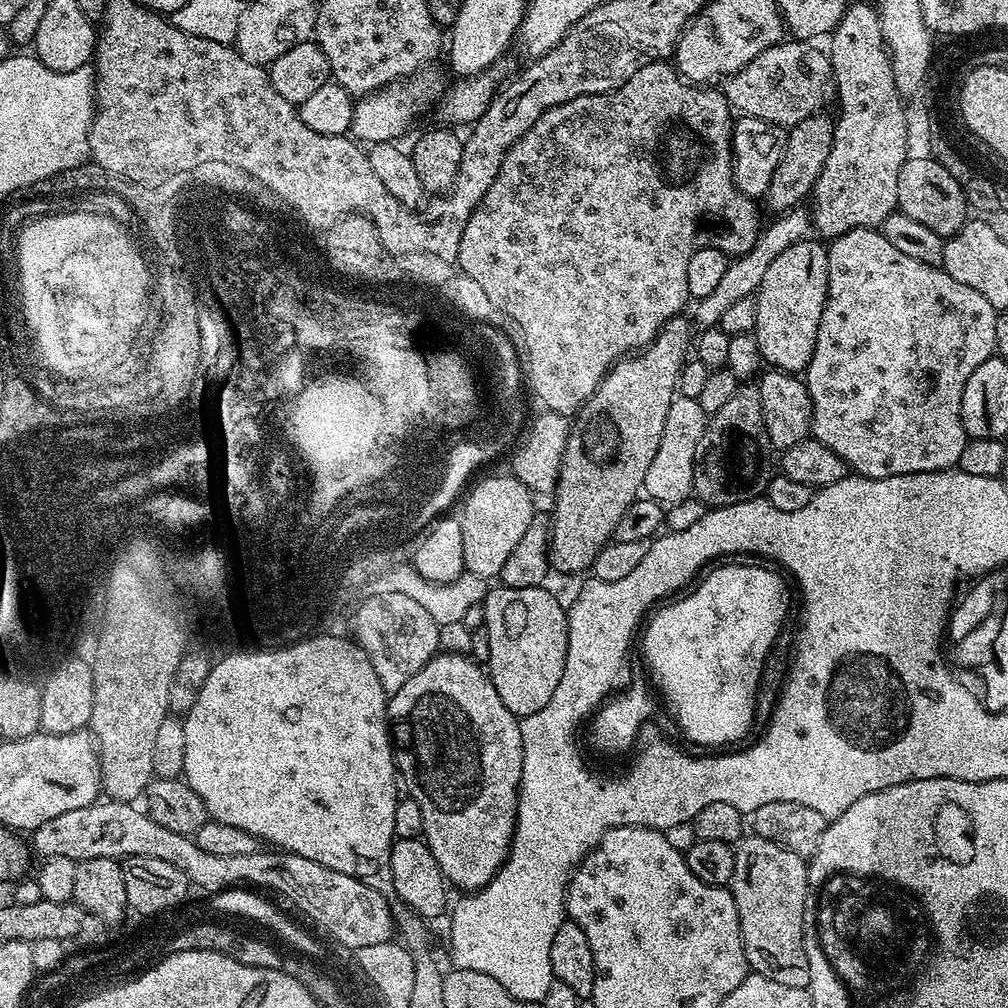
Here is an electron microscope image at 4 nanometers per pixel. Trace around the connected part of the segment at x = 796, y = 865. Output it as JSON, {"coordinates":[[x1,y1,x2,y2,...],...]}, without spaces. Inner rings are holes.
{"coordinates":[[751,834,745,835,735,849,730,891,734,906,738,906,738,922,749,969,774,978,774,982,782,982,782,986,807,988,810,962,806,958,804,927,810,889,805,857,778,846,778,842]]}

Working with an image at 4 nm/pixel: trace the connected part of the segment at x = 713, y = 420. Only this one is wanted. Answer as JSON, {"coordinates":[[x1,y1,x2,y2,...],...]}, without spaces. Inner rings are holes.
{"coordinates":[[760,396,756,402,725,402,713,416,707,417,694,454,695,499,714,509,763,497,773,472,774,449,766,434]]}

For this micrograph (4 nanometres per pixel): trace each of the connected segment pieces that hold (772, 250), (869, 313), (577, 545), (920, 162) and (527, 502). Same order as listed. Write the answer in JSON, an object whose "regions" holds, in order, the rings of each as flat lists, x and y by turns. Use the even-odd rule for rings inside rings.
{"regions":[[[807,207,789,208,787,212,777,215,773,220,776,221,769,228,767,225,761,231,759,239,756,240,756,245,748,253,733,259,729,263,725,276,718,282,718,287,711,294,706,294,706,298,695,301,696,320,700,323,701,329,717,327,722,314,726,314,727,308,733,302,738,302,747,296,755,297,756,291,760,289,762,278,766,274,766,266,770,266,770,262,774,262,774,258,778,258,778,254,782,254,782,250,787,250,789,246,794,246,809,235,810,212]],[[855,228,846,234,835,237,827,245,828,250,828,301,822,310,822,322,818,326,818,338,814,342,814,354,810,358,808,367,803,373,802,379,808,386,810,394,810,402,812,403,812,431,811,435,818,442,822,442,822,446,826,446,830,450,834,450,834,454,838,454,838,458,842,458,845,464,855,475,865,476,866,478,890,478,891,476,904,476,910,474,918,474,919,472,947,472,955,469,962,458,962,450,966,450,970,437,966,434,966,430,962,426,962,390,966,390,966,381,970,378,970,374,974,374,974,370,978,370,978,366,982,366,982,362,986,362,994,355,996,350,996,317,998,310,994,306,990,306,990,302,986,302,986,298,982,298,982,294,978,294,978,290,970,290,970,286,966,286,962,282,958,282,958,278,950,278,950,274,944,271,943,267,927,264,926,262,918,262,908,255,902,254,902,250,890,246,890,242,884,237,883,231,876,228]],[[677,314,660,327,660,333,647,348,617,360,596,393,584,405,584,421,571,429,568,451,564,454,564,465,560,467,560,479,556,482,554,493,556,517,553,515,550,520,550,564,555,571,557,568,560,572,587,573,594,558,615,537,622,514,626,514,629,506,641,495,646,470,650,470,650,462,654,460,662,436,666,410,670,410,677,395,680,368,689,352,688,324,683,320,683,315]],[[909,155,908,161,898,170,897,209,917,222,922,222,934,234,945,238,953,236,969,219,970,207,953,174,939,165,931,155]],[[505,474,479,480,471,485,470,491,463,497,464,509,458,512,462,530,464,566,467,571,479,576,496,578,499,577,502,566,506,566,506,558,510,558,514,546,518,546,522,534,526,534,526,526,530,526,538,508,532,501,533,490,517,476]]]}

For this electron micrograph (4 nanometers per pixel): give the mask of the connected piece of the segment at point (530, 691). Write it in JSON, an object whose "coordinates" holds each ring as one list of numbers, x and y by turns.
{"coordinates":[[496,586,489,591,484,597,482,603,484,605,484,626,489,631,490,638,490,656,486,663,486,671,488,677,494,682,494,690,498,690,498,698,502,698,506,710,510,710,517,718,523,718,534,714,538,710,542,710,542,706,546,706,546,702,550,702,550,697,554,695,554,690,558,686,558,682,562,678,562,670,566,666,566,646,568,645,568,613,565,605,560,605,560,600,552,592,547,592,547,587,538,588,506,588]]}

